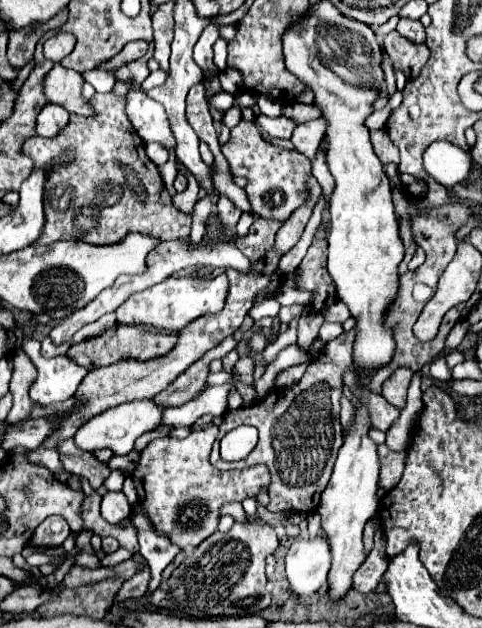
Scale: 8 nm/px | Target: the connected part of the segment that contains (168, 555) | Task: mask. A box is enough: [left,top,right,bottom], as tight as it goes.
[130,503,180,593]

